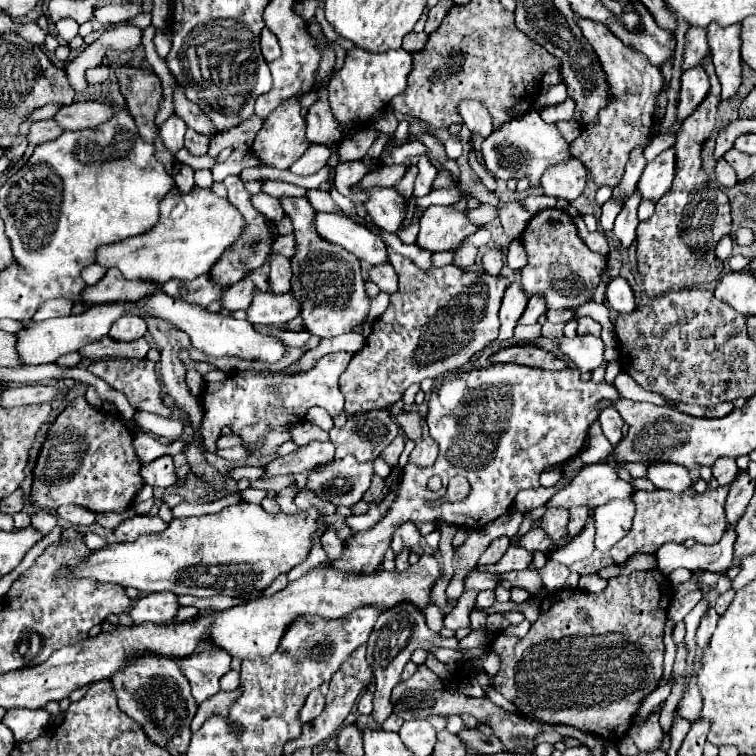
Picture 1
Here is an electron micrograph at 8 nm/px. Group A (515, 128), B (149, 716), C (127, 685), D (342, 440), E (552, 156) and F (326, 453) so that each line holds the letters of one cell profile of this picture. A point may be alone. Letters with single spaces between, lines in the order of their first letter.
A E
B C
D
F

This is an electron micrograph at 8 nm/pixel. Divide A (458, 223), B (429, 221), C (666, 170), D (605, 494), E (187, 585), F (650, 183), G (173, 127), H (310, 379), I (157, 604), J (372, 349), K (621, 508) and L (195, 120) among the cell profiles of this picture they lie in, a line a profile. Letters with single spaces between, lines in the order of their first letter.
A B
C F
D
E
G
H
I
J
K
L

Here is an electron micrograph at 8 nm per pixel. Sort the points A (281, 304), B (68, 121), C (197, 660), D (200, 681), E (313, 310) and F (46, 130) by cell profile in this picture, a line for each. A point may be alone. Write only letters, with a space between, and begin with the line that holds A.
A
B
C D
E
F

